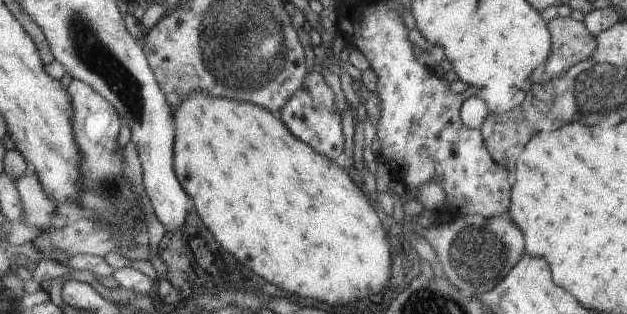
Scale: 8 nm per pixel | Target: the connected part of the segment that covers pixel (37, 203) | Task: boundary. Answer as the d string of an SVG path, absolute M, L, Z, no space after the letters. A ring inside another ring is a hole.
M28 167L16 184L25 206L25 215L21 221L35 226L41 232L44 232L44 228L52 228L52 214L56 212L57 204L44 190L34 170Z

